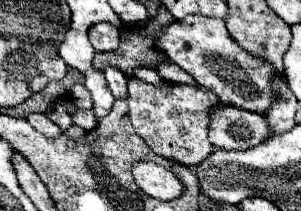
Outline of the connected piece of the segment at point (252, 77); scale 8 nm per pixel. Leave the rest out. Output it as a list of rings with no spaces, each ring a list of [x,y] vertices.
[[[186,16],[180,22],[172,22],[160,34],[156,34],[154,48],[164,52],[174,64],[186,70],[200,86],[206,86],[218,94],[224,102],[232,106],[244,108],[250,112],[264,114],[274,102],[274,94],[270,94],[270,82],[274,74],[270,74],[266,62],[258,62],[258,58],[246,54],[232,38],[226,34],[224,20],[206,18],[206,16]]]

